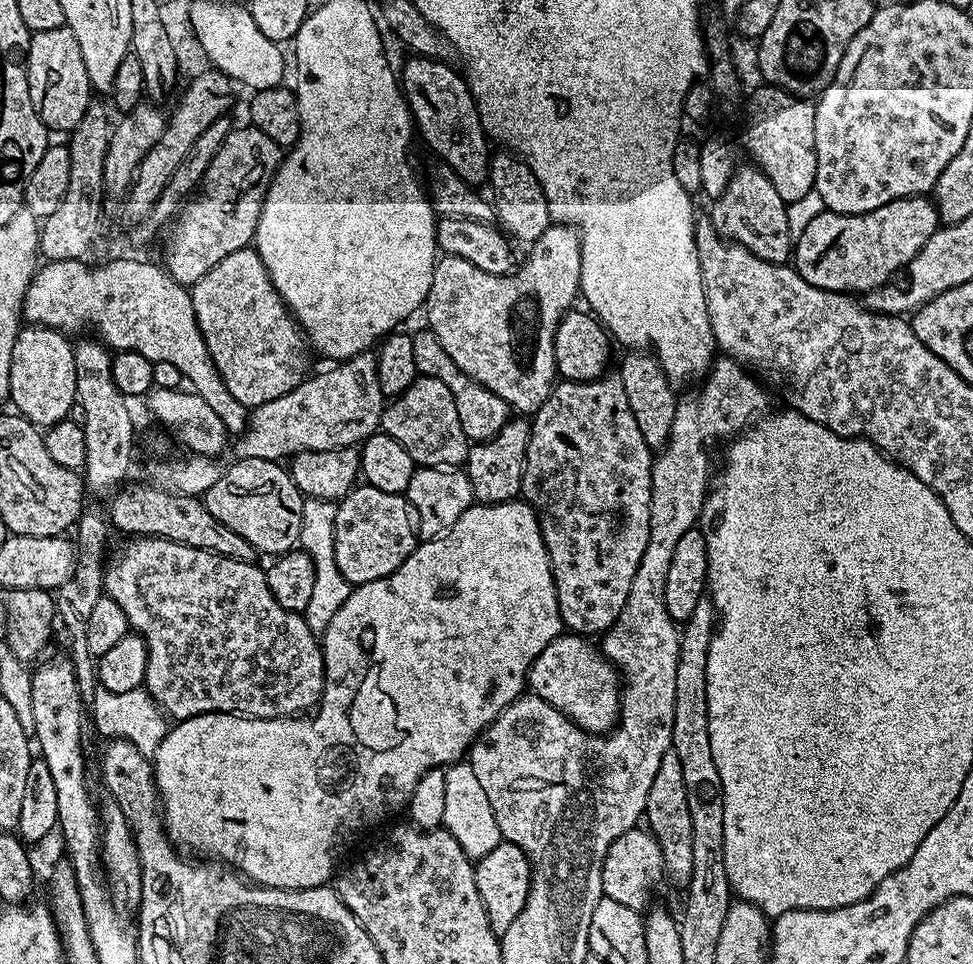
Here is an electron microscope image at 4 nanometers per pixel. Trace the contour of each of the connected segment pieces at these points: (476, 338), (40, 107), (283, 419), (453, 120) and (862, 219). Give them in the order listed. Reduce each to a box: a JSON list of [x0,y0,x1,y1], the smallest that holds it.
[[426,222,582,414],[26,26,94,133],[236,350,386,461],[398,55,490,186],[794,195,941,294]]

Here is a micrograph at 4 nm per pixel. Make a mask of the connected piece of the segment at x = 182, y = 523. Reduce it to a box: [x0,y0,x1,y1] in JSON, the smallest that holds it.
[110,483,258,562]

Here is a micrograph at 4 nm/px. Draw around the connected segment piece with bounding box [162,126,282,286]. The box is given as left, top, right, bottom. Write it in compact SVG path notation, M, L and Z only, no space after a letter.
M251 126L233 127L229 136L222 142L218 154L214 154L214 162L210 162L210 170L204 175L203 183L212 184L203 189L204 196L197 195L183 205L178 219L171 225L172 237L168 240L168 249L164 252L163 267L178 283L191 286L203 278L226 254L234 254L238 250L249 247L256 239L256 227L262 214L264 199L268 187L276 177L280 168L282 150L274 142L274 138L266 138L262 130Z

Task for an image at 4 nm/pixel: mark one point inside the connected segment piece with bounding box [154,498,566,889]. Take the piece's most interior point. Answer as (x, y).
(418, 664)

